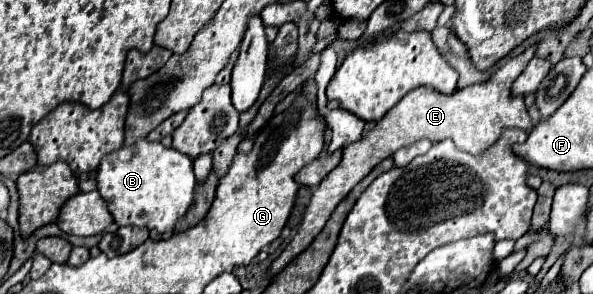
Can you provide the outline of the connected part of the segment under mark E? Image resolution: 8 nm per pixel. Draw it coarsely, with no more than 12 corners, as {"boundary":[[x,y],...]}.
{"boundary":[[536,44],[490,80],[408,92],[314,190],[280,272],[376,164],[420,138],[478,156],[534,128],[512,82]]}

